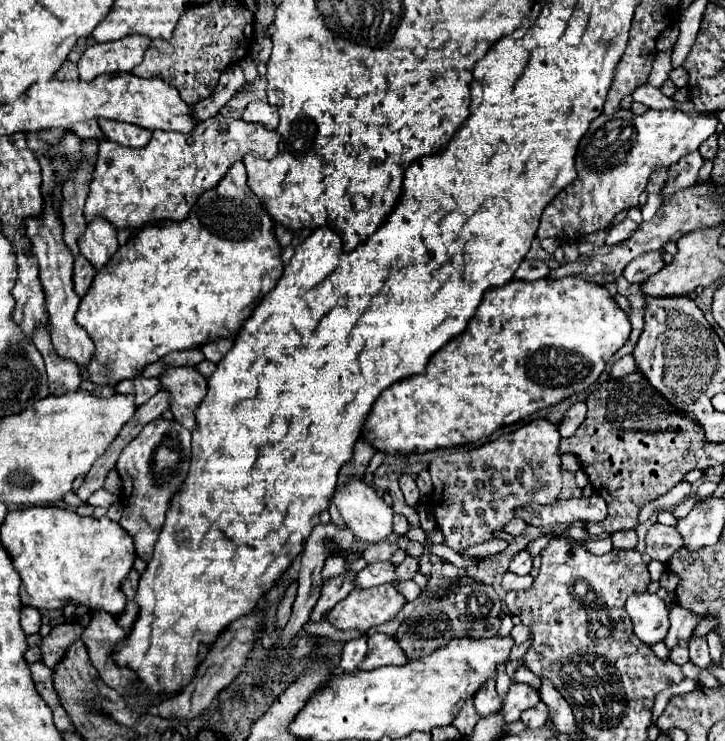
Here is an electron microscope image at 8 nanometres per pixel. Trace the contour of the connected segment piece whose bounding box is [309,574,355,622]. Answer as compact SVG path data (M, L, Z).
M355 574L339 576L339 578L333 578L333 580L323 584L321 598L317 600L317 604L315 604L315 608L313 608L311 616L309 616L311 622L323 622L329 608L333 608L337 602L341 602L353 590L353 576Z

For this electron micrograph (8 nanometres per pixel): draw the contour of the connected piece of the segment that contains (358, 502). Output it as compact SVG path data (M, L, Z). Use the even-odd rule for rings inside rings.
M351 478L345 486L337 486L331 502L337 506L349 530L361 540L379 542L393 532L391 506L363 478Z

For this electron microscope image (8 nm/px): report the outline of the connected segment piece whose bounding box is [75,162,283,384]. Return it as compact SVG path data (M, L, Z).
M235 162L215 188L199 196L187 220L155 222L135 232L135 236L97 272L75 314L77 324L83 326L95 342L95 356L87 366L89 380L117 384L125 378L139 376L141 368L167 352L201 348L215 338L235 338L243 322L257 308L259 296L263 298L281 278L283 266L273 226L271 216L247 186L243 162Z

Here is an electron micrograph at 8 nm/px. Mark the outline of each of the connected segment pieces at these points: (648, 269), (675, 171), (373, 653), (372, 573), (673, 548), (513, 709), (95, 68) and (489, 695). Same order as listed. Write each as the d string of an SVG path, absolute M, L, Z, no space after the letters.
M655 250L655 252L647 252L645 256L637 256L635 260L631 260L627 264L627 268L623 270L623 276L629 282L643 284L649 276L657 274L665 266L663 254L665 254L665 250Z
M699 150L683 156L677 164L673 164L669 168L669 180L663 188L663 194L669 196L669 194L673 194L685 186L693 186L697 182L697 172L701 166L703 166L703 158L701 158Z
M373 634L367 640L369 650L367 650L367 658L361 662L361 670L375 670L381 666L403 666L405 662L409 662L409 658L405 656L405 652L401 652L397 640L389 634Z
M379 562L365 566L355 576L355 588L373 588L379 584L393 582L393 564L391 562Z
M653 524L647 530L647 554L653 560L659 560L661 564L667 564L669 558L683 546L683 538L677 530L677 526L663 526L663 524Z
M513 682L513 684L509 686L509 692L505 694L503 708L501 708L501 714L503 714L505 724L511 724L511 722L519 720L521 712L527 710L527 708L533 708L537 702L539 702L537 690L529 688L527 684L517 684L517 682Z
M125 36L115 42L93 44L79 58L79 78L93 80L107 72L131 72L143 60L151 40L147 36Z
M495 682L485 684L485 688L481 688L481 692L477 692L477 696L473 696L473 704L481 718L495 714L501 708L501 698L495 692Z

